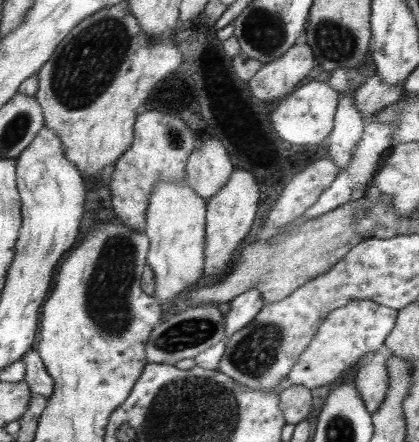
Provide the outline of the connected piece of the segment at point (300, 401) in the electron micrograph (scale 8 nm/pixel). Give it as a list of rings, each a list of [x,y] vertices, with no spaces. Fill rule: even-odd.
[[[295,384],[279,392],[279,408],[286,424],[297,425],[311,410],[311,389]]]

